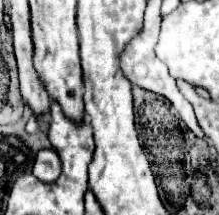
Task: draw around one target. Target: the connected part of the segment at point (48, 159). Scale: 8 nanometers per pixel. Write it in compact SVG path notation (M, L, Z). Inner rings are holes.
M53 149L39 151L37 159L35 159L35 165L33 165L33 175L39 181L55 181L61 175L59 155Z

